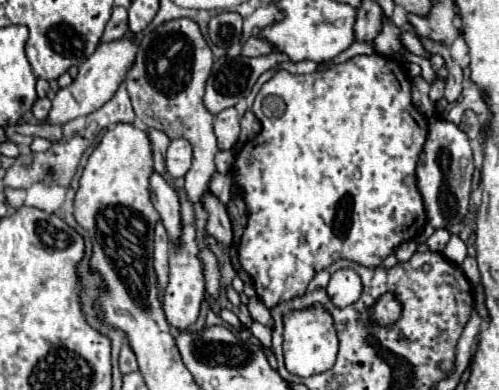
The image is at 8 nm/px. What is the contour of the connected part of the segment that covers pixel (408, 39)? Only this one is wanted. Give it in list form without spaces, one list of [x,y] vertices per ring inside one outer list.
[[[408,31],[402,33],[402,43],[408,47],[410,53],[418,53],[418,55],[424,57],[424,59],[430,59],[430,57],[432,57],[432,55],[428,55],[428,51],[424,51],[424,45],[420,43],[420,39],[418,39],[416,35],[408,33]]]

